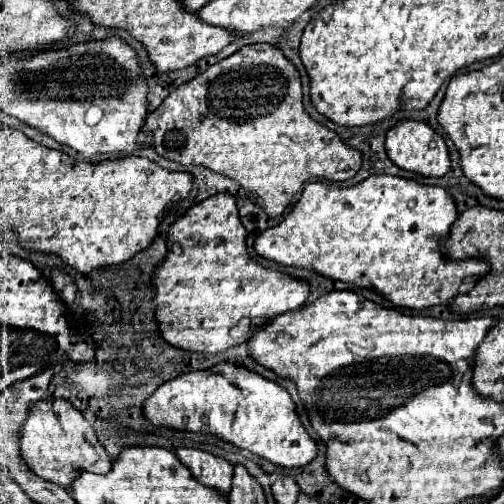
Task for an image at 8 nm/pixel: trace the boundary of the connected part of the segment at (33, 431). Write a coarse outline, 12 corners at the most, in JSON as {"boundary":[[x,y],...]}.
{"boundary":[[66,399],[34,403],[20,451],[32,473],[70,489],[112,459]]}

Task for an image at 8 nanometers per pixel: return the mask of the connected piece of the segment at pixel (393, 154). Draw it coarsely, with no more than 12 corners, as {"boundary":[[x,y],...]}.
{"boundary":[[422,121],[386,135],[394,165],[424,177],[450,169],[444,139]]}

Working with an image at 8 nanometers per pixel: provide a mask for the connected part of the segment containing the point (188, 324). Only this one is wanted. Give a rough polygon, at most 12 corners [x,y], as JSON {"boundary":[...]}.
{"boundary":[[228,193],[168,229],[160,337],[222,353],[300,309],[306,281],[248,257]]}

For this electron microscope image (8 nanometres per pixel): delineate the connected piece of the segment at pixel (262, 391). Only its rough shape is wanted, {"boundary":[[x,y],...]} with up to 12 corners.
{"boundary":[[220,363],[160,385],[154,427],[216,435],[278,467],[318,447],[286,389]]}

